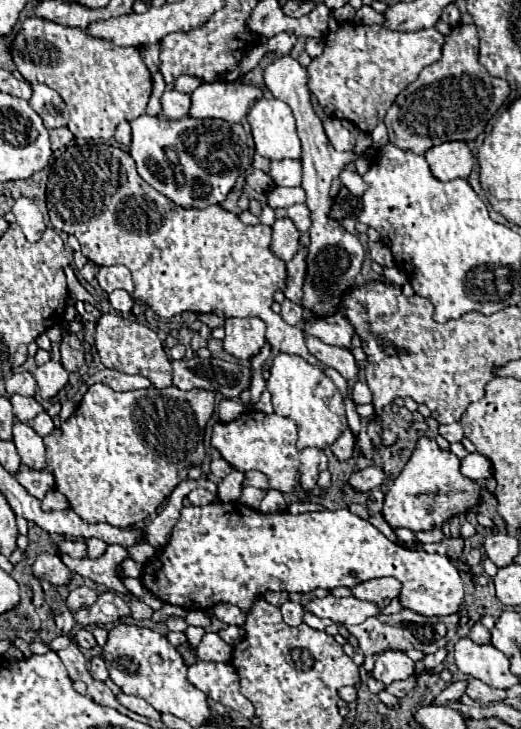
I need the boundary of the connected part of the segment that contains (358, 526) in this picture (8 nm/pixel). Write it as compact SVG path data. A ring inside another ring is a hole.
M211 502L207 506L185 506L181 510L181 518L179 522L175 524L173 528L173 534L167 542L165 548L159 550L157 558L153 562L149 562L145 568L143 568L143 576L141 576L141 582L147 590L151 590L159 600L163 602L169 602L169 604L177 604L185 610L207 610L207 608L213 608L215 604L219 602L229 602L229 604L235 604L239 606L241 610L249 610L251 604L263 596L265 590L273 590L273 592L281 592L281 590L287 590L287 592L313 592L315 588L325 588L325 590L333 590L337 586L357 586L365 580L371 580L371 578L379 578L379 576L391 576L391 578L397 578L401 582L401 592L399 592L399 602L403 604L403 608L409 608L417 614L423 614L423 616L447 616L447 614L457 614L461 608L463 608L463 596L465 596L465 590L463 590L463 580L459 576L459 570L453 566L453 562L449 562L447 556L439 556L439 554L427 554L425 550L409 550L409 548L403 548L391 540L387 540L373 524L369 524L367 520L351 514L347 508L341 508L341 510L321 510L321 512L305 512L305 514L289 514L289 512L277 512L277 514L261 514L253 508L247 508L239 502L229 502L229 504L221 504L221 502Z

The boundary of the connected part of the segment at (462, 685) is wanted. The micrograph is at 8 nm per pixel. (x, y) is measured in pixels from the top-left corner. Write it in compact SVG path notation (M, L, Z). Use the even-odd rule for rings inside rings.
M451 682L439 696L435 696L433 704L445 706L445 704L449 704L453 700L459 700L465 694L465 688L467 688L467 682Z

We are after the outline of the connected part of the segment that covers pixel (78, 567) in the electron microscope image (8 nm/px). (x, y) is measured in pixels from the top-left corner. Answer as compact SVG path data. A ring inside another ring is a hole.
M113 544L113 546L107 546L105 554L95 558L95 560L91 560L91 558L75 560L75 558L71 558L67 554L61 554L61 560L71 572L81 574L83 578L91 578L93 582L107 586L113 592L127 594L127 588L117 578L117 564L121 564L121 560L125 560L127 556L129 556L129 552L123 546Z

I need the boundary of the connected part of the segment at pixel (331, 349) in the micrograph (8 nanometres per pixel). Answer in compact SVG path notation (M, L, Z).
M307 336L305 340L309 352L319 358L323 364L335 368L343 378L355 378L359 368L357 368L357 362L351 354L351 350L345 350L345 348L337 348L337 346L329 346L325 342L321 342L319 338L315 336Z

